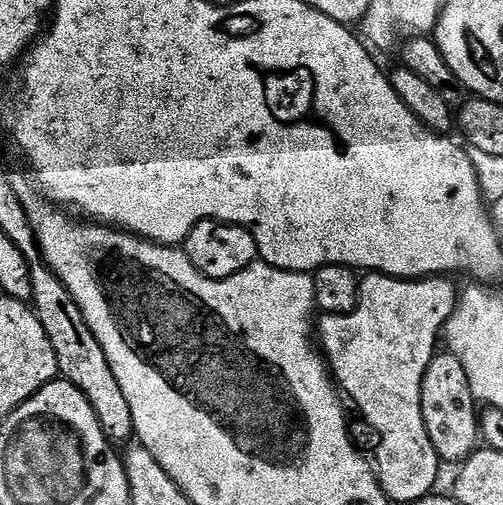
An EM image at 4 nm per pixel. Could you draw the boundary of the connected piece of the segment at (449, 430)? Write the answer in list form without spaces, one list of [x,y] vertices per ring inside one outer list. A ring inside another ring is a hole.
[[[440,351],[433,357],[422,379],[420,402],[424,426],[427,427],[431,442],[434,443],[434,451],[440,456],[441,462],[467,461],[477,448],[481,422],[478,420],[478,402],[472,395],[466,370],[455,354]]]

